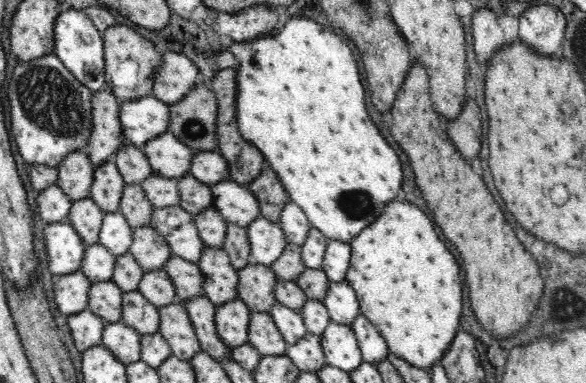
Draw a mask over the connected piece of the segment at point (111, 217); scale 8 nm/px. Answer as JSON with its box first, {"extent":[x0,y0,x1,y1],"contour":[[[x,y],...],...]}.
{"extent":[98,212,133,255],"contour":[[[105,212],[102,227],[98,233],[98,241],[112,255],[122,255],[128,252],[132,245],[132,231],[133,228],[122,212]]]}

